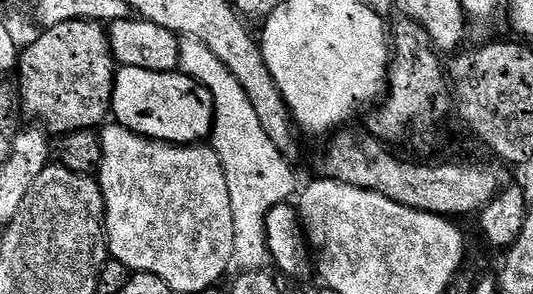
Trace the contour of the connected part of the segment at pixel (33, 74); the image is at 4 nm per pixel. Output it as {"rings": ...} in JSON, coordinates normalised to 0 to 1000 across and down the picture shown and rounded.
{"rings":[[[124,68],[107,88],[73,105],[77,116],[39,167],[34,214],[38,354],[47,391],[62,401],[92,459],[118,463],[148,442],[180,442],[197,425],[210,388],[210,286],[218,272],[221,214],[203,150],[201,99],[189,78],[161,68]]]}

